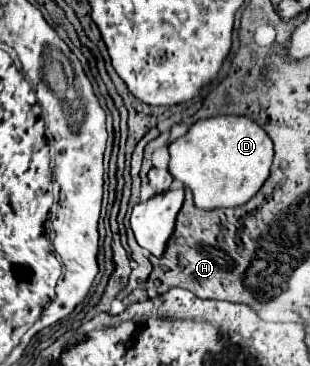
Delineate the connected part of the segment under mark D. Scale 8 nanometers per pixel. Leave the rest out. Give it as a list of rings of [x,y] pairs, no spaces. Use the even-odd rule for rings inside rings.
[[[214,116],[198,120],[170,146],[170,174],[192,190],[200,210],[234,208],[246,204],[266,182],[274,148],[268,134],[246,116]]]

